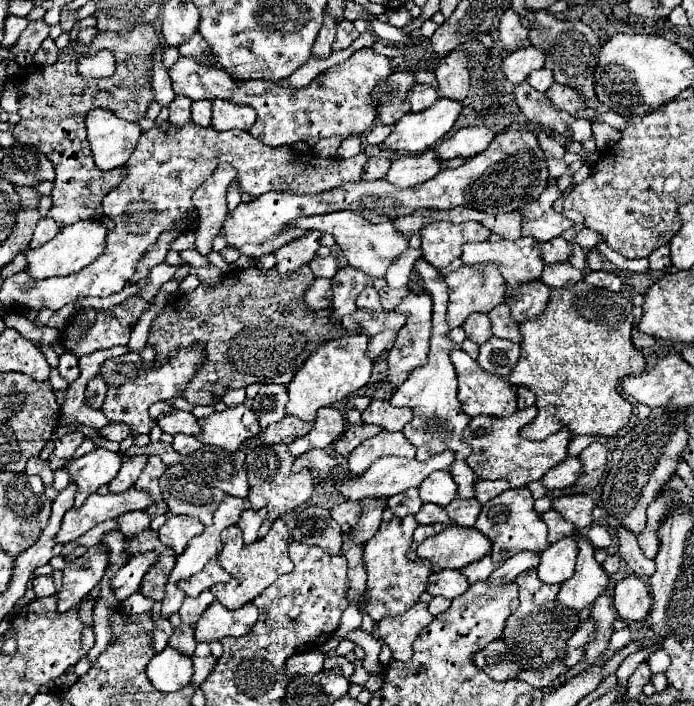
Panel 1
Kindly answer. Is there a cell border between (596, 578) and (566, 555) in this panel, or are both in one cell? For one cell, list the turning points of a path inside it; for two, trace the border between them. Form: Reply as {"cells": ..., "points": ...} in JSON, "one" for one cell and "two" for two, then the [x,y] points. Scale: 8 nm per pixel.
{"cells":"two","points":[[561,585],[574,575],[576,560],[579,552],[579,548],[576,544],[575,537]]}

